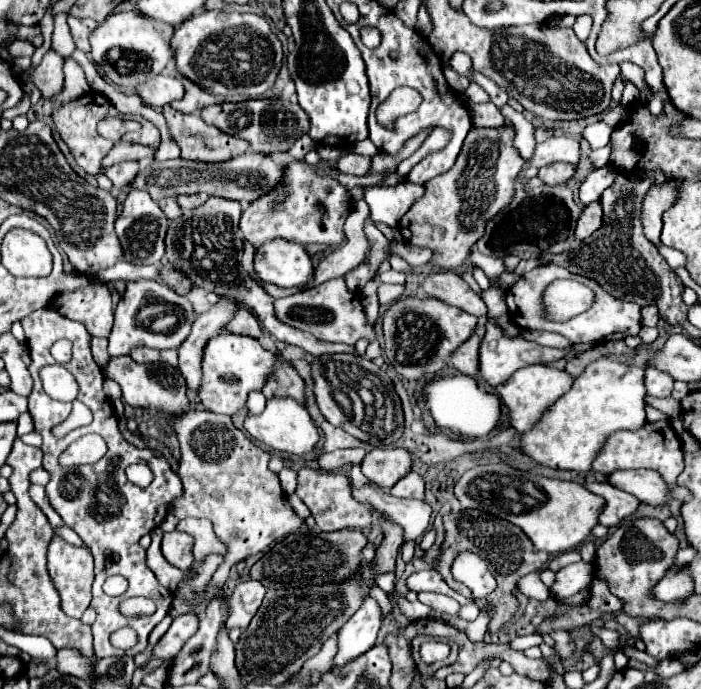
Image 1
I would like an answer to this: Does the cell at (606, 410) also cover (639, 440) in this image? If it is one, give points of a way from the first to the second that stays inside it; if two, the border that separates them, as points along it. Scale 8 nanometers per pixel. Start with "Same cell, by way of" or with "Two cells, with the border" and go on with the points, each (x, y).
Two cells, with the border (592, 473), (591, 466), (596, 455), (605, 446), (606, 439), (614, 431), (639, 430), (640, 427), (647, 423)

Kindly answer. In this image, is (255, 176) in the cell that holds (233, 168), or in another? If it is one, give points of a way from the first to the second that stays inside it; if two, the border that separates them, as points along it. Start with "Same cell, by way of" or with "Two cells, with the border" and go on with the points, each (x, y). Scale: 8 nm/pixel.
Same cell, by way of (244, 166)

